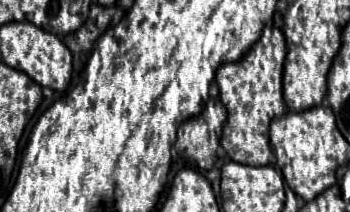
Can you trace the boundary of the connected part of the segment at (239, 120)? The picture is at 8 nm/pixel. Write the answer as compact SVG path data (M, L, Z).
M266 25L260 39L236 63L226 63L218 69L216 81L220 87L220 101L228 113L222 135L222 147L232 161L244 165L268 165L272 161L272 147L268 139L270 121L276 117L276 101L282 99L282 69L286 59L284 33Z

